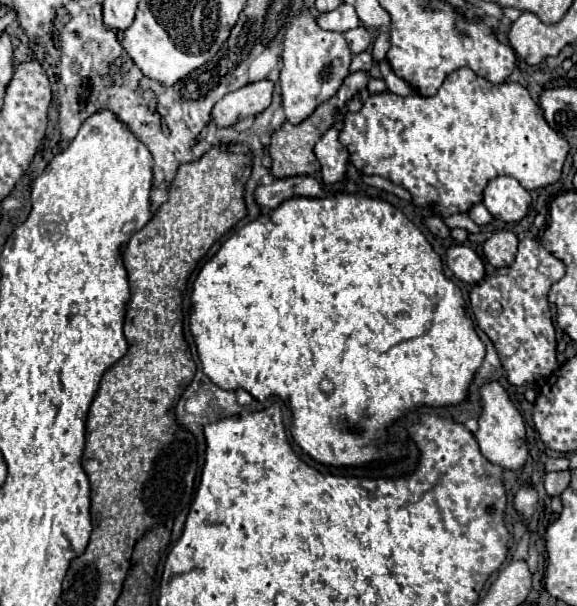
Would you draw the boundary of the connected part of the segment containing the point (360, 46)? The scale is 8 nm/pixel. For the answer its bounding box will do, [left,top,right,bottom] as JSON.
[343,27,371,53]

